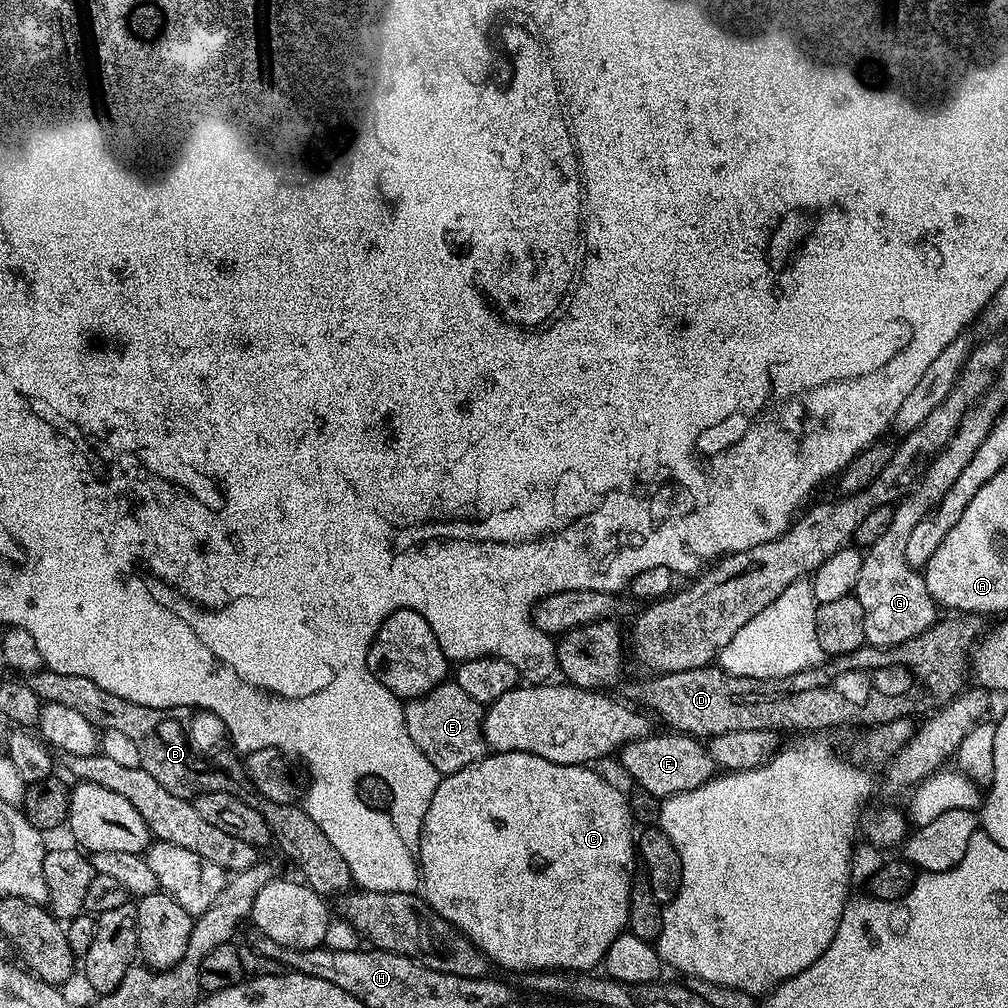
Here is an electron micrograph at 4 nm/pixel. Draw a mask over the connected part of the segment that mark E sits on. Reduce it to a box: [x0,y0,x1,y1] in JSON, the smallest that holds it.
[404,682,486,774]

